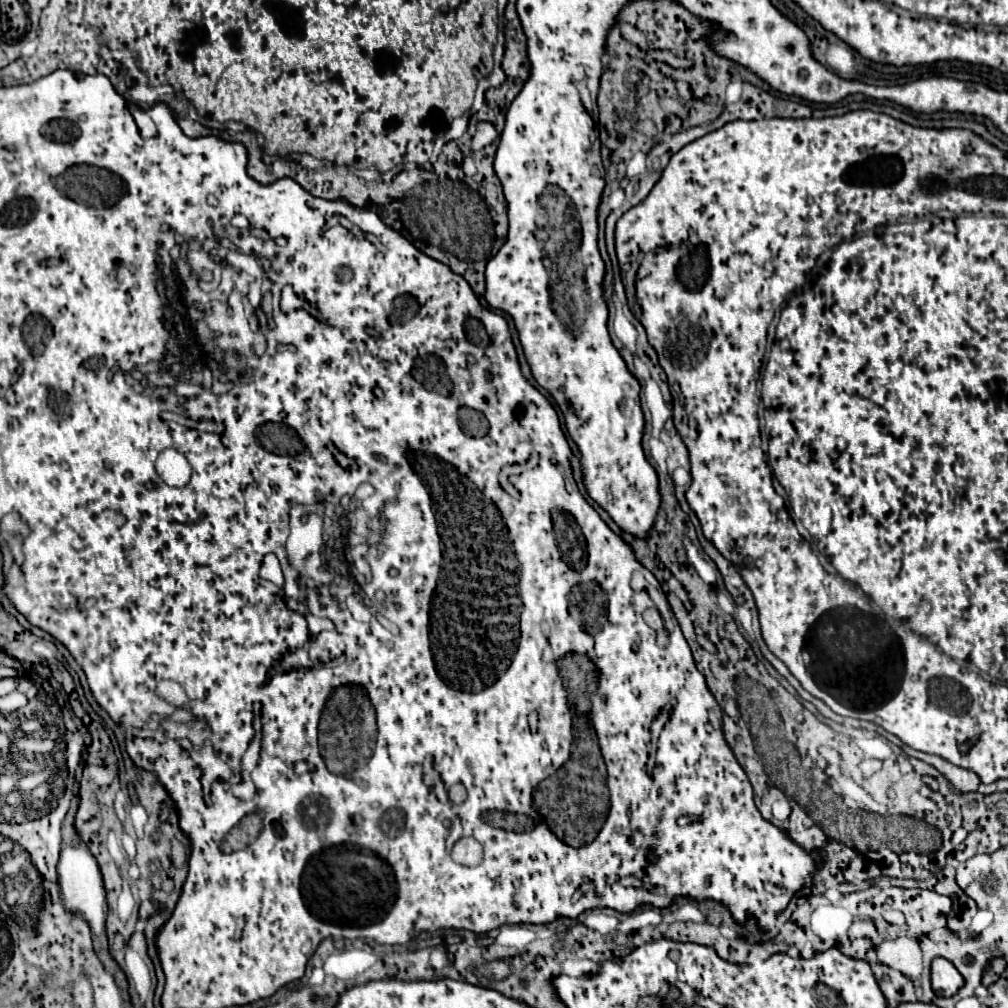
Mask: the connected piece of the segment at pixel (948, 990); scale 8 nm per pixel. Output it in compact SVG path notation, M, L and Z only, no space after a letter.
M944 957L932 961L932 989L938 997L952 997L958 989L964 987L964 977L960 971Z

